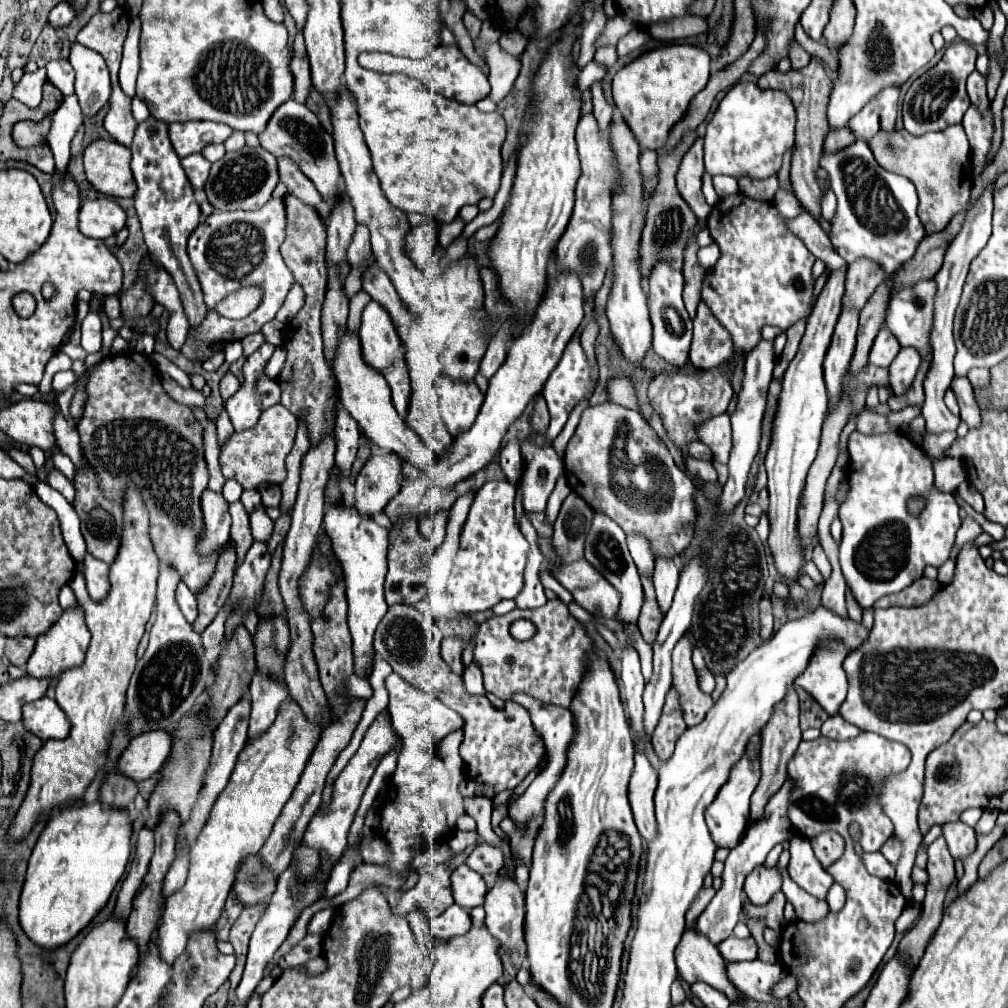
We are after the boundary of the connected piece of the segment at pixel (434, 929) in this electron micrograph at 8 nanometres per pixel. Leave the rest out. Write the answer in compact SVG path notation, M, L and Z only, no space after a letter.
M451 905L445 913L431 919L429 925L431 925L431 933L441 941L453 939L457 935L465 935L473 927L469 911L459 905Z

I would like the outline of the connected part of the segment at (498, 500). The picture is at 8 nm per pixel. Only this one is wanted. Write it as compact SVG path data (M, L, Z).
M489 481L477 491L461 531L455 559L455 577L461 589L451 593L451 607L455 613L487 611L503 599L515 599L521 591L529 543L515 525L513 501L515 485L509 481Z

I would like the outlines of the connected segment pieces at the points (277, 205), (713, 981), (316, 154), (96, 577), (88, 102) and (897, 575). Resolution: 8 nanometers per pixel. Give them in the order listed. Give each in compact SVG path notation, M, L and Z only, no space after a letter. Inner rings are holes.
M283 197L271 199L265 207L257 211L213 211L205 221L197 225L191 233L187 253L197 273L197 279L203 289L205 305L209 313L201 327L193 333L195 337L187 337L181 353L187 359L193 359L197 349L205 343L219 343L219 341L239 341L251 333L261 331L261 327L275 317L279 307L283 305L291 285L295 283L291 269L285 265L279 247L285 239L285 207ZM243 285L261 285L265 295L263 303L257 311L241 321L231 321L213 311L213 307L223 301L229 293L237 291Z
M695 929L683 931L683 939L675 949L675 963L681 981L709 983L711 987L723 991L731 1001L741 997L741 993L729 983L725 975L725 959L719 955L719 949Z
M289 99L287 103L283 103L269 119L265 131L259 135L259 141L263 149L273 153L275 157L291 157L293 161L297 161L297 167L313 181L317 191L329 203L335 201L341 189L339 187L341 171L339 171L339 163L335 157L335 149L333 149L333 139L321 127L317 115L313 115L313 111L309 111L305 103L299 103L295 99Z
M87 553L83 557L83 569L85 569L85 583L87 583L89 597L93 601L103 599L107 595L107 571L109 571L109 565Z
M79 43L71 47L69 63L75 69L75 95L83 117L93 117L109 101L111 83L103 57Z
M853 431L847 447L849 495L839 507L843 523L839 565L855 601L867 609L879 597L901 591L923 577L927 565L941 567L949 559L961 519L955 497L935 489L931 461L903 433L863 435ZM913 497L925 501L917 517L907 507Z

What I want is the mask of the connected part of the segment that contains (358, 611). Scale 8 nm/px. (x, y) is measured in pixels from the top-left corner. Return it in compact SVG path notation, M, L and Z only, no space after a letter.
M337 505L325 511L325 531L333 541L333 551L341 561L347 587L349 603L349 631L353 637L353 655L355 655L355 673L363 675L371 665L375 655L373 651L373 633L383 615L387 613L387 603L383 597L383 583L387 573L387 531L383 525L377 525L375 519L361 517L353 505Z

